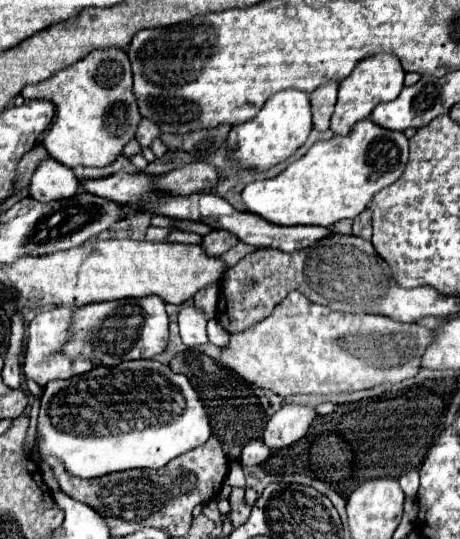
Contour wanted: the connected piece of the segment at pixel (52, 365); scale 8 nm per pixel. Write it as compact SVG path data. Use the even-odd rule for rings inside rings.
M54 307L52 311L42 311L40 315L34 317L34 321L28 325L28 343L26 343L26 355L24 355L24 375L28 379L34 379L38 385L46 385L52 379L68 379L74 375L82 375L92 369L92 363L84 357L70 359L60 353L62 345L66 343L68 329L70 329L70 317L76 307ZM56 351L56 353L54 353Z

